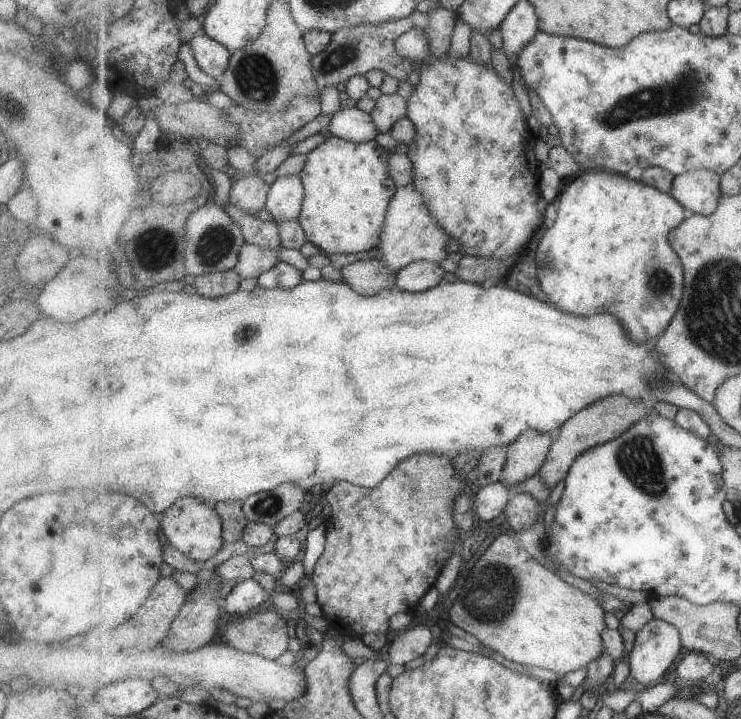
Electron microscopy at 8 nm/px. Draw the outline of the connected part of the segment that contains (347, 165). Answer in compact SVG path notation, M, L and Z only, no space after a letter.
M333 134L308 153L306 163L299 173L306 190L299 220L306 230L308 240L316 244L324 254L359 254L377 248L377 244L381 242L381 230L385 230L389 206L392 205L398 191L393 185L389 162L391 152L379 146L376 140L358 143Z

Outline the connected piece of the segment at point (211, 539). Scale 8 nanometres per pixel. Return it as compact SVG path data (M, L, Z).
M187 496L175 501L175 504L163 513L161 524L167 540L191 560L209 560L226 543L223 539L223 526L217 511L201 498Z

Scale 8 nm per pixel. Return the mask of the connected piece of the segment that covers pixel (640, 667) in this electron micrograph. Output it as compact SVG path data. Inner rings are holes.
M650 620L638 633L628 658L630 674L645 686L667 674L683 644L677 626L665 620Z

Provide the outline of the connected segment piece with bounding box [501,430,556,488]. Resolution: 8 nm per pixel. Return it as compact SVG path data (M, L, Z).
M537 430L521 434L509 445L508 461L502 469L501 481L512 488L539 474L555 439L556 434L541 434Z

